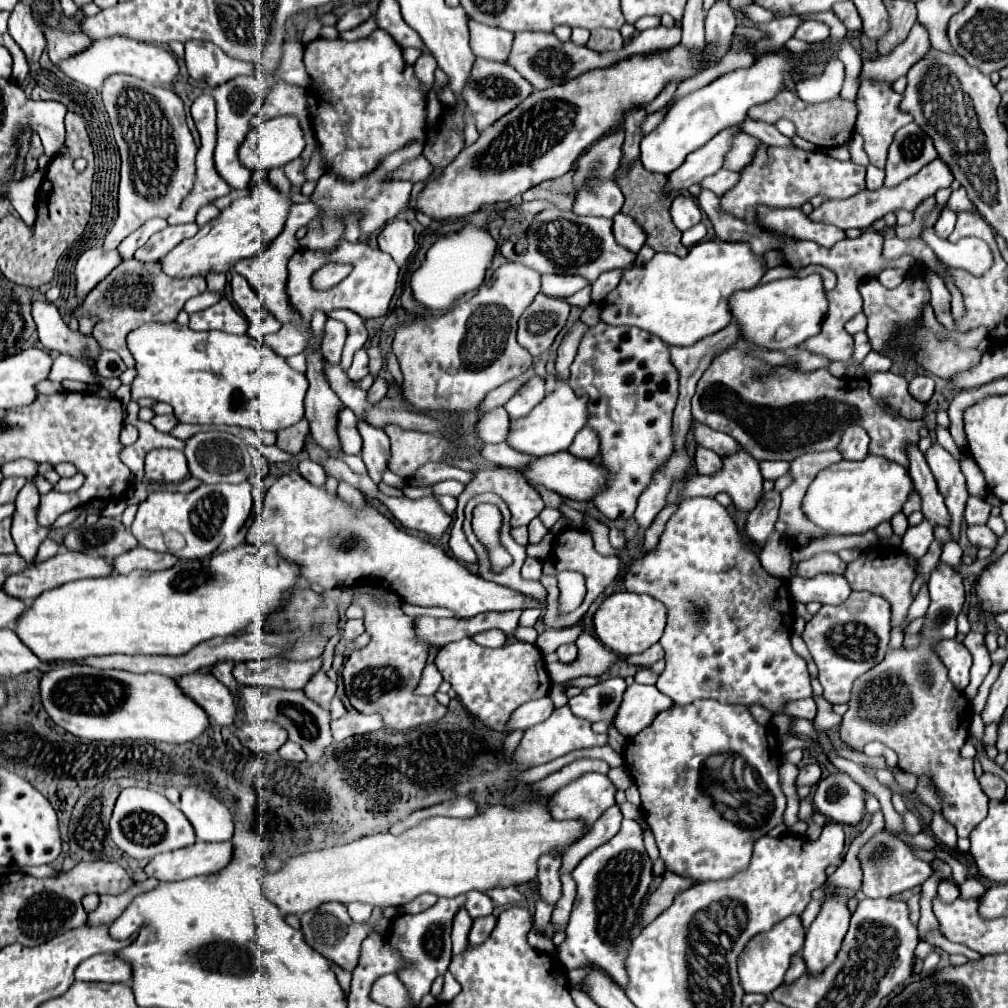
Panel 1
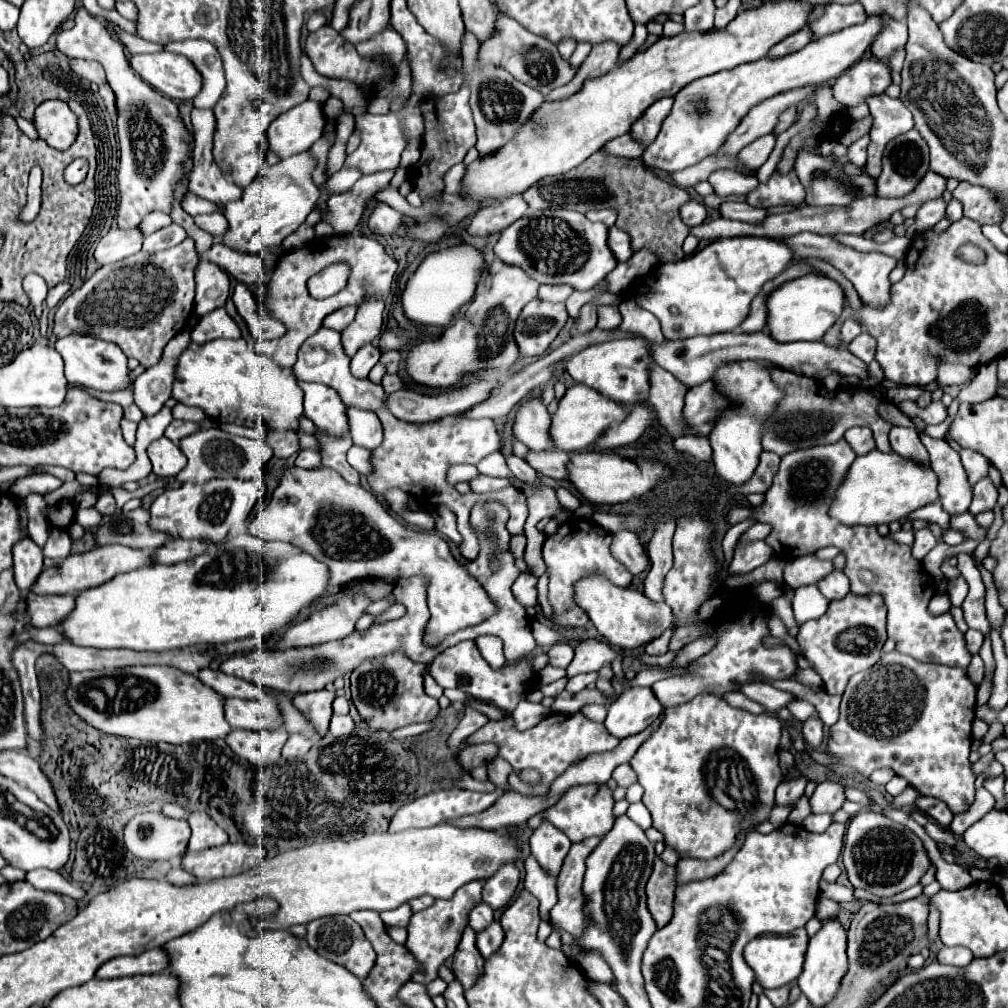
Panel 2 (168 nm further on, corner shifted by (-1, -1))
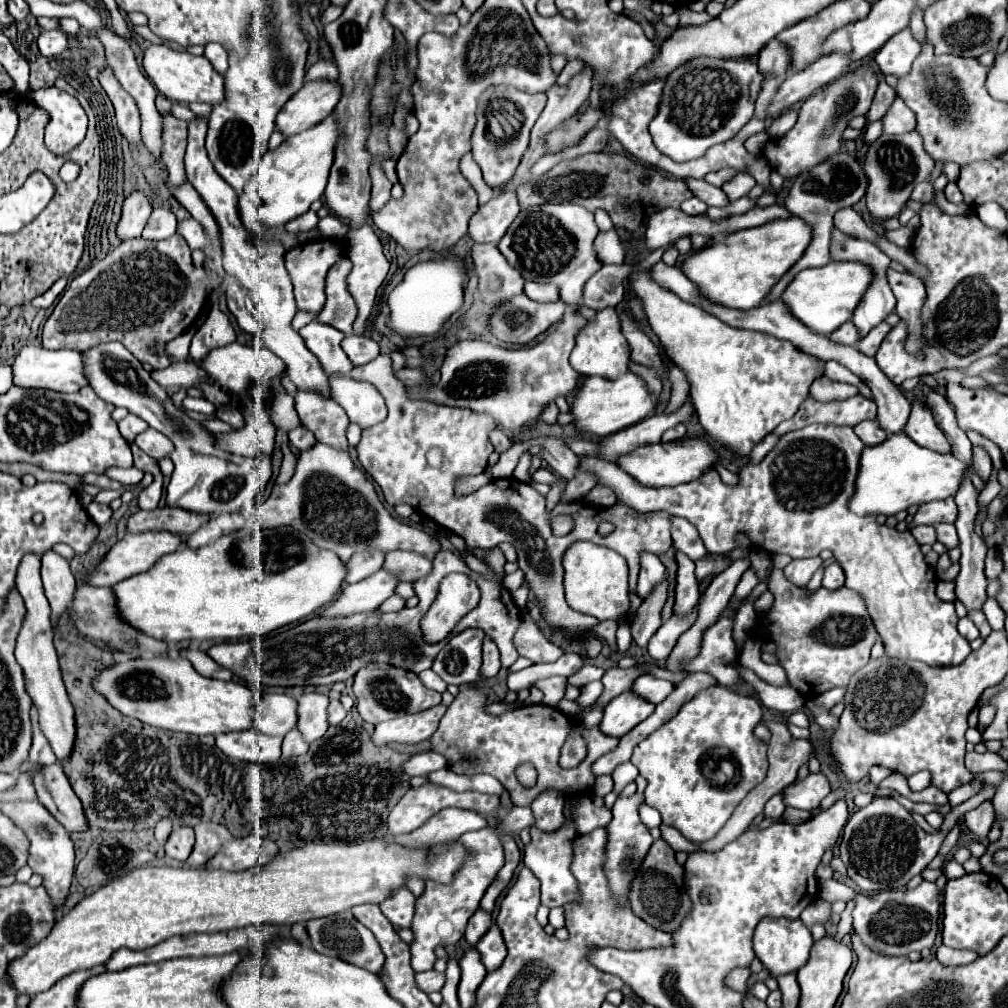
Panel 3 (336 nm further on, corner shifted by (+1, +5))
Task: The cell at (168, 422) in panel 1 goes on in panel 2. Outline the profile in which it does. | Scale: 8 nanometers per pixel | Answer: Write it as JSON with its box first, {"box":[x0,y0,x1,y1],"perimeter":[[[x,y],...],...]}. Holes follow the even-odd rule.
{"box":[165,419,201,443],"perimeter":[[[173,419],[171,425],[169,425],[167,431],[165,431],[165,437],[171,439],[173,443],[179,443],[183,437],[187,437],[187,435],[191,435],[191,433],[195,433],[195,431],[199,431],[199,429],[201,429],[199,423],[193,423],[193,421],[177,421],[177,419]]]}

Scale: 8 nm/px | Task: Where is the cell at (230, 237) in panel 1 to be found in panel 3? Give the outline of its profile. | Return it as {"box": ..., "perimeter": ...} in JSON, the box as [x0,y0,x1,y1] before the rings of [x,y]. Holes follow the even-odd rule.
{"box":[239,115,339,235],"perimeter":[[[329,115],[321,121],[321,125],[287,137],[275,151],[267,151],[261,157],[259,171],[251,177],[251,181],[239,195],[239,215],[249,233],[257,235],[257,221],[263,227],[271,229],[283,227],[305,211],[309,211],[309,205],[313,201],[321,199],[327,185],[329,167],[333,163],[333,147],[337,135],[339,133],[335,115]]]}

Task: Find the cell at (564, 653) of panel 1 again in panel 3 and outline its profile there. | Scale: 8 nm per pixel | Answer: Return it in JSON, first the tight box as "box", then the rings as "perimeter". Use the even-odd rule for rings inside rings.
{"box":[513,621,563,663],"perimeter":[[[523,621],[515,639],[513,639],[519,655],[531,659],[533,663],[549,663],[557,661],[563,655],[563,649],[551,643],[533,623]]]}

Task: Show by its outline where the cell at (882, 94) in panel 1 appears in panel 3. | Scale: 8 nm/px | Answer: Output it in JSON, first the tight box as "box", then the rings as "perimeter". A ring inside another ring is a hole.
{"box":[881,97,915,133],"perimeter":[[[895,97],[893,105],[889,107],[889,111],[881,121],[883,121],[883,133],[907,133],[915,129],[915,113],[899,97]]]}

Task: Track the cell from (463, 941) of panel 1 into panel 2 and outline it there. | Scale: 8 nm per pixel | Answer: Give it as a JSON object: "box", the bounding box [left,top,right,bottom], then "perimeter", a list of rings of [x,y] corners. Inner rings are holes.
{"box":[451,927,485,989],"perimeter":[[[467,927],[463,931],[463,939],[453,955],[453,967],[451,967],[455,977],[461,981],[463,989],[469,989],[475,985],[475,981],[483,973],[483,963],[485,963],[485,959],[481,957],[481,953],[475,947],[475,931],[471,927]]]}

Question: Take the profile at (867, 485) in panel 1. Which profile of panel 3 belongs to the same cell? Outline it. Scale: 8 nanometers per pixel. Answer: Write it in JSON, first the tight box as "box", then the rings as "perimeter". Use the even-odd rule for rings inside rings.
{"box":[849,433,967,515],"perimeter":[[[905,433],[889,435],[883,443],[865,447],[859,459],[855,493],[849,499],[849,509],[859,515],[897,515],[911,505],[921,505],[937,499],[947,499],[957,493],[967,465],[951,453],[935,453],[919,447]]]}

